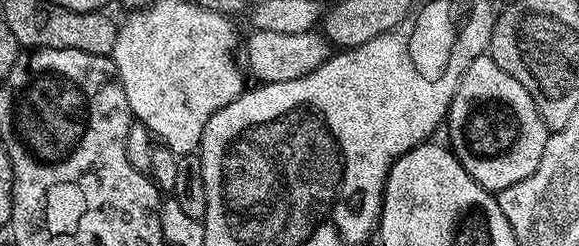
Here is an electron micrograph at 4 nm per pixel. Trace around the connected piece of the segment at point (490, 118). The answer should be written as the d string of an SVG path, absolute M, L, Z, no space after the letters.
M488 54L474 58L466 74L462 74L462 82L458 82L458 90L448 108L447 128L447 143L458 162L493 194L530 178L538 170L550 135L526 86L518 78L510 78Z

